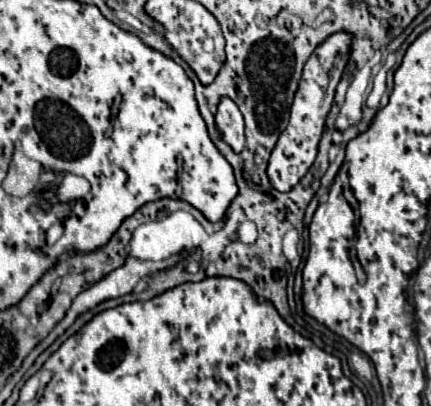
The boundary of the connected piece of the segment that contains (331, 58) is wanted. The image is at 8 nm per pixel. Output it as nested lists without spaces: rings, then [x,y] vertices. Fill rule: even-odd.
[[[345,32],[329,36],[321,46],[317,46],[317,50],[313,52],[313,56],[307,60],[307,64],[303,68],[303,76],[301,76],[299,88],[293,98],[289,124],[287,124],[285,132],[279,136],[279,142],[275,146],[277,156],[273,156],[273,152],[271,152],[271,160],[267,166],[267,176],[273,184],[273,188],[277,188],[279,192],[291,190],[307,174],[307,170],[315,162],[317,144],[323,134],[327,114],[333,106],[335,88],[337,88],[339,78],[343,74],[343,68],[347,64],[349,42],[351,42],[351,36]]]

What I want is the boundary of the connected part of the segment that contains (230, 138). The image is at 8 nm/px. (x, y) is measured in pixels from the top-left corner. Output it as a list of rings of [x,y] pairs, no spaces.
[[[221,98],[215,114],[217,130],[221,132],[221,140],[227,142],[235,154],[245,148],[245,124],[237,104],[231,98]]]

